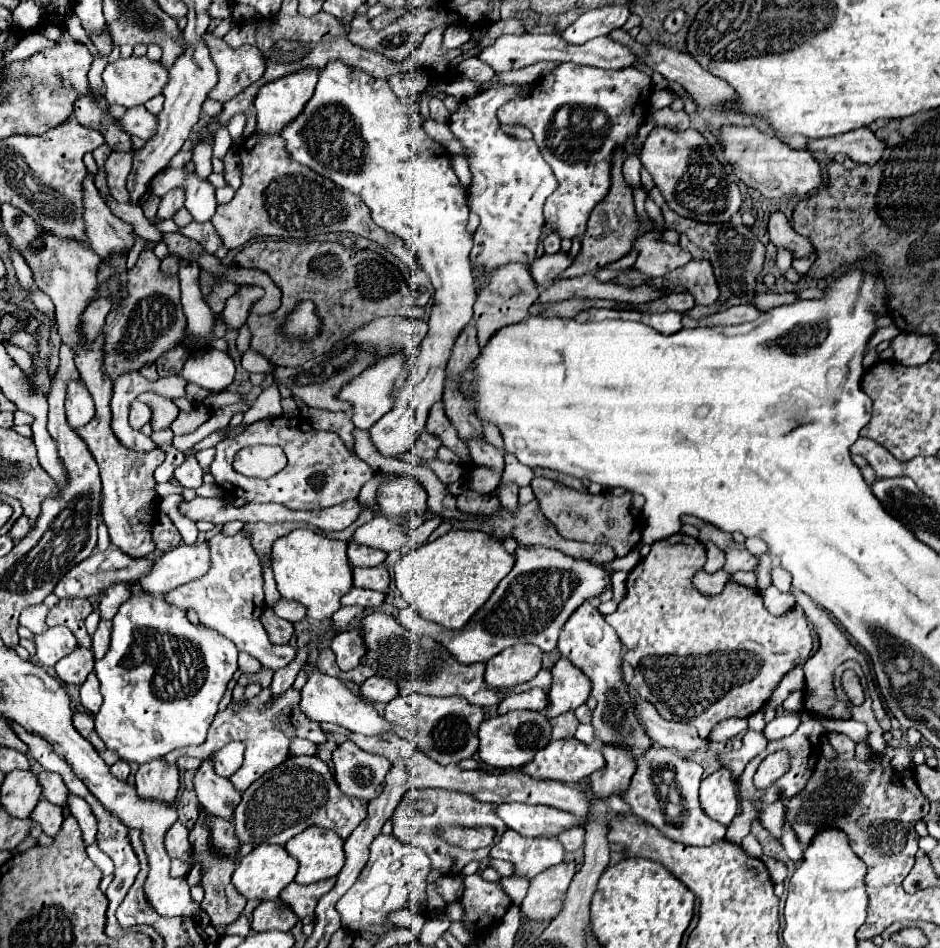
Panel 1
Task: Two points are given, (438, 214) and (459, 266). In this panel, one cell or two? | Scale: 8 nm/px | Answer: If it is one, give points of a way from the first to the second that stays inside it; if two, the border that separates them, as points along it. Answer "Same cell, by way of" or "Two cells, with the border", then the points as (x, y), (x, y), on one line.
Same cell, by way of (447, 240)

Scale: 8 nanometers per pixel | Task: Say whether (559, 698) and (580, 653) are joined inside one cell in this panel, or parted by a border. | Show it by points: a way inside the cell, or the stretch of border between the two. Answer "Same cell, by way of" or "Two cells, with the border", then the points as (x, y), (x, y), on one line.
Two cells, with the border (563, 657), (571, 660), (588, 676), (592, 683), (591, 695)

